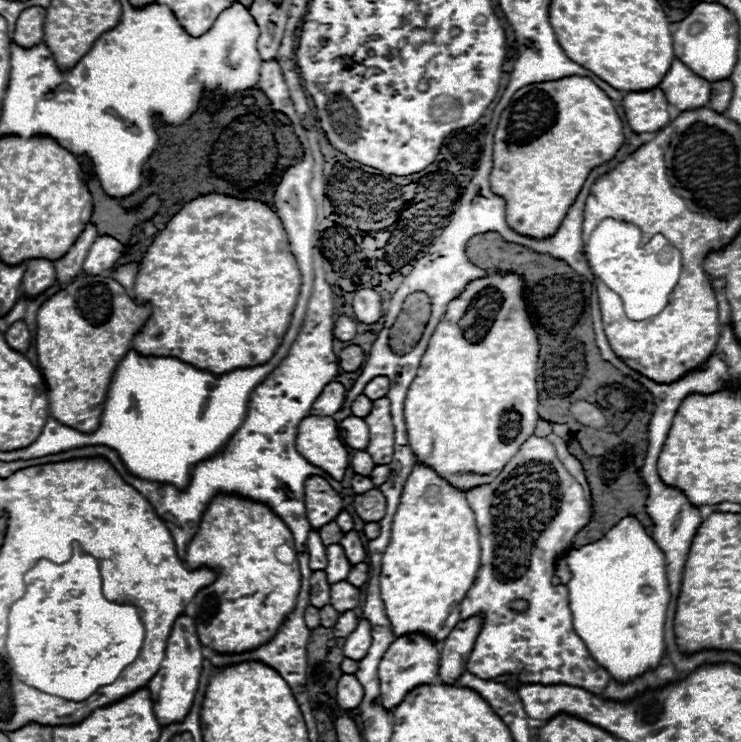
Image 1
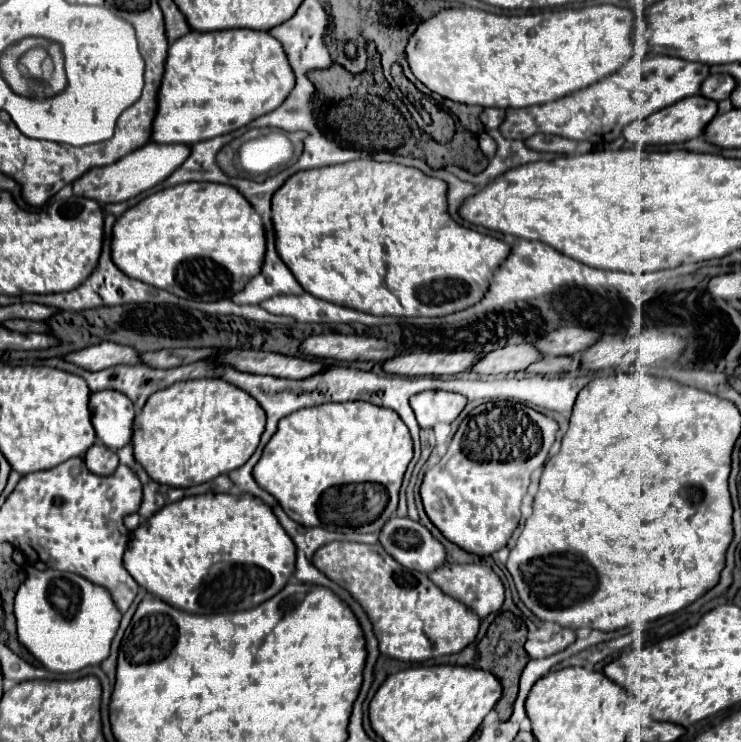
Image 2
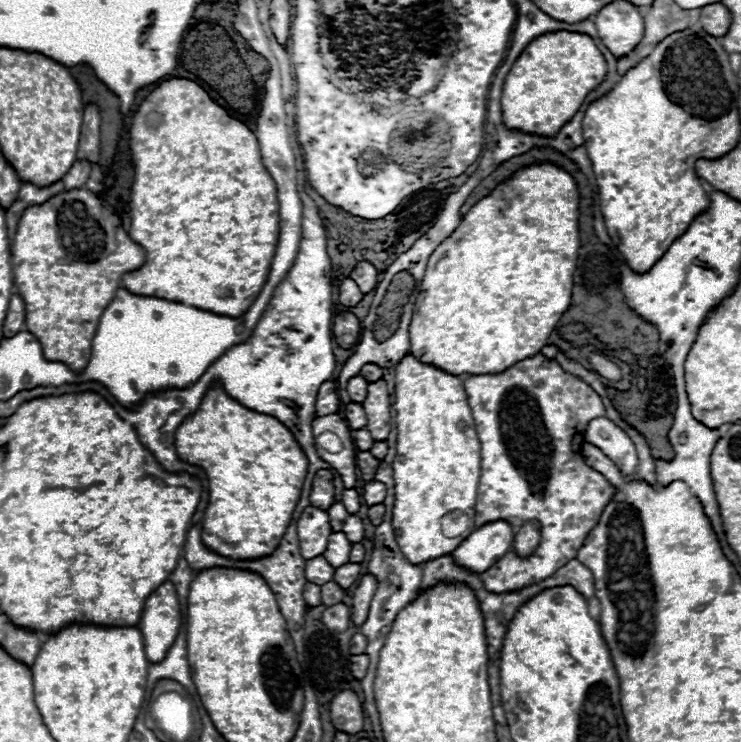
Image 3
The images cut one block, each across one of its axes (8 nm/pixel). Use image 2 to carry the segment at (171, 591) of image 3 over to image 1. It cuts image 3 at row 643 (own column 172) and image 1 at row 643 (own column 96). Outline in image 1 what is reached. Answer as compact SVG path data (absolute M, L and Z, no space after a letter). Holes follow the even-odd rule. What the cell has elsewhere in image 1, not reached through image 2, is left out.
M180 614L174 622L172 634L168 638L164 662L160 670L154 674L154 678L148 682L148 690L152 694L152 704L156 710L156 718L160 724L172 724L184 720L184 716L190 712L194 694L198 690L198 680L202 672L202 642L196 634L196 624L190 616Z

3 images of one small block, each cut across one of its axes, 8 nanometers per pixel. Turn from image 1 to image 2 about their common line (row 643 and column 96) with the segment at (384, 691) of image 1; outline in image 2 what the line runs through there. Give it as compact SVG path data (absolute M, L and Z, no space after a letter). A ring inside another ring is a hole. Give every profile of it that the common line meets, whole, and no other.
M112 390L92 392L90 410L96 436L102 444L112 450L120 450L130 444L136 410L124 394Z

